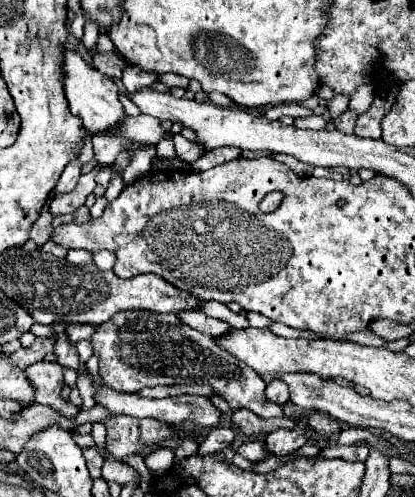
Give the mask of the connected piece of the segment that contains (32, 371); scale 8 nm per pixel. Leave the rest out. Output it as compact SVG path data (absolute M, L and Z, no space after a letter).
M41 360L33 366L27 366L25 374L37 390L35 402L49 404L51 408L59 410L65 416L77 414L77 406L73 406L71 402L67 402L59 396L61 388L63 388L63 370L59 364L49 364L49 362Z

